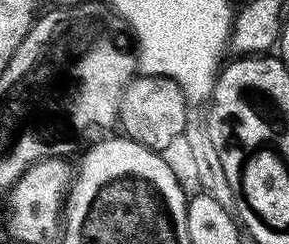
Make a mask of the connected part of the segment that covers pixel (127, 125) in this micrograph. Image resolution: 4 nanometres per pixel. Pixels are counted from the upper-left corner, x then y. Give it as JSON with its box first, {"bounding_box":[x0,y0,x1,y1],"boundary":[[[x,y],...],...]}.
{"bounding_box":[119,75,188,151],"boundary":[[[138,75],[125,88],[119,110],[119,129],[135,143],[143,143],[143,147],[165,151],[168,145],[182,140],[188,114],[185,93],[177,81],[169,77]]]}

